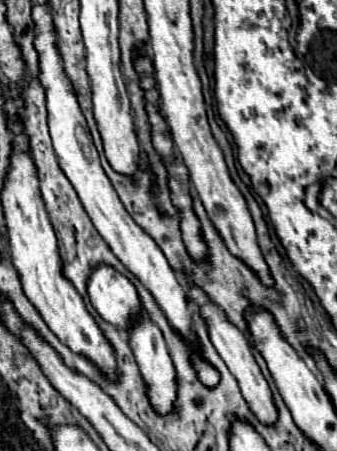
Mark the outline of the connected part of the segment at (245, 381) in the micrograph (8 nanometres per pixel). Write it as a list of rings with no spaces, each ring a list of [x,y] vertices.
[[[188,287],[188,297],[200,307],[200,311],[204,313],[204,319],[208,321],[208,331],[210,331],[210,339],[216,347],[216,351],[220,353],[220,357],[224,359],[224,363],[228,365],[230,373],[238,379],[242,397],[246,399],[250,411],[256,415],[256,419],[262,425],[274,425],[278,421],[278,411],[276,411],[276,403],[272,397],[272,391],[264,379],[264,375],[260,373],[260,367],[256,365],[254,357],[252,357],[252,349],[248,339],[244,337],[244,333],[240,333],[240,329],[236,329],[236,325],[232,325],[224,313],[220,313],[220,309],[216,309],[216,305],[208,305],[208,301],[204,301],[204,293],[200,293],[200,289],[196,287]]]

